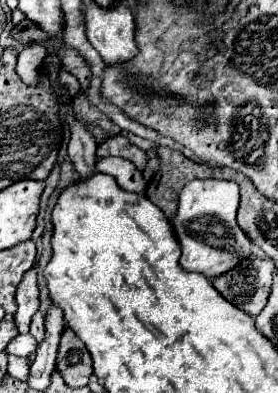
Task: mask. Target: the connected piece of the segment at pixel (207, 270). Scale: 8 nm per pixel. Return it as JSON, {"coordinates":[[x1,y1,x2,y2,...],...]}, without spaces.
{"coordinates":[[195,179,187,183,179,195,177,217,171,225,181,243,181,267,185,271,203,273,207,279,215,279,243,263,253,255,253,243,247,239,243,229,237,227,237,207,239,207,239,187,233,181,219,179]]}

